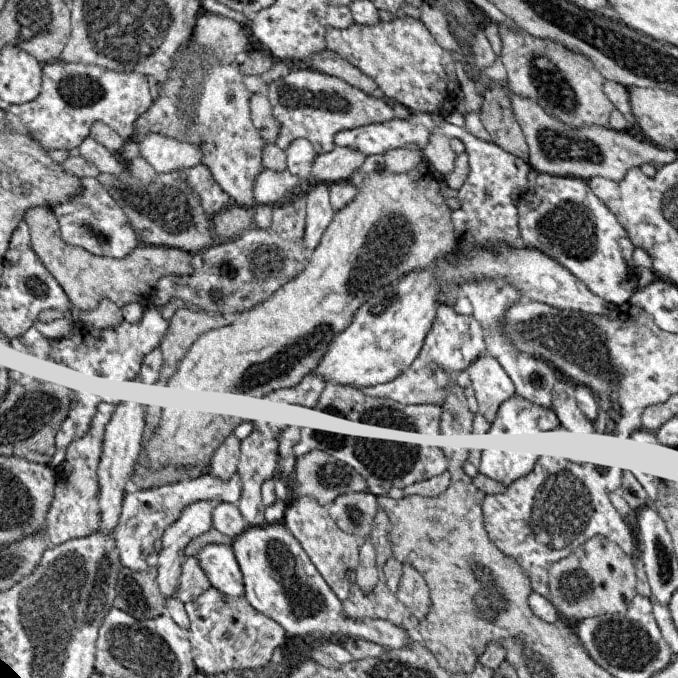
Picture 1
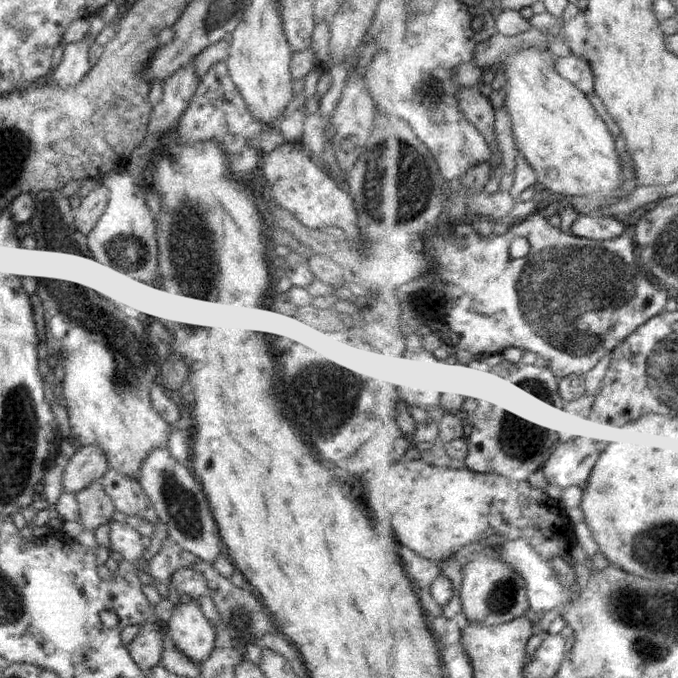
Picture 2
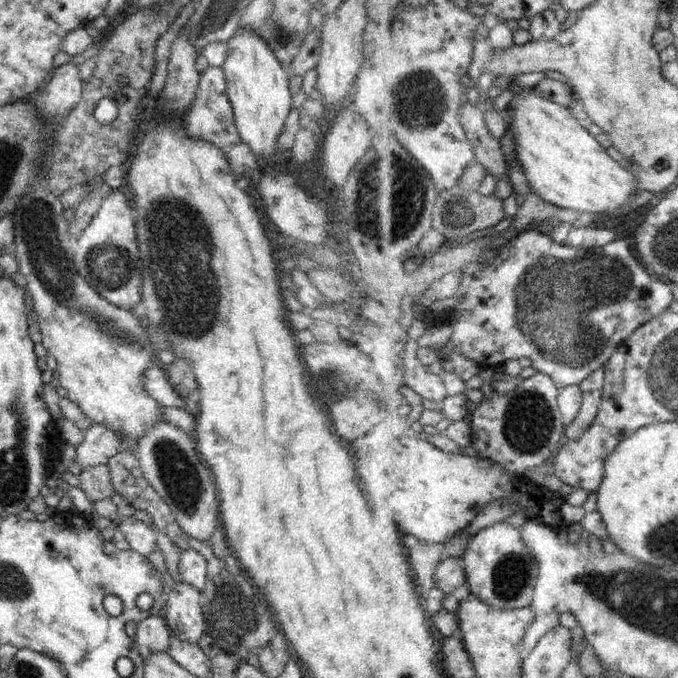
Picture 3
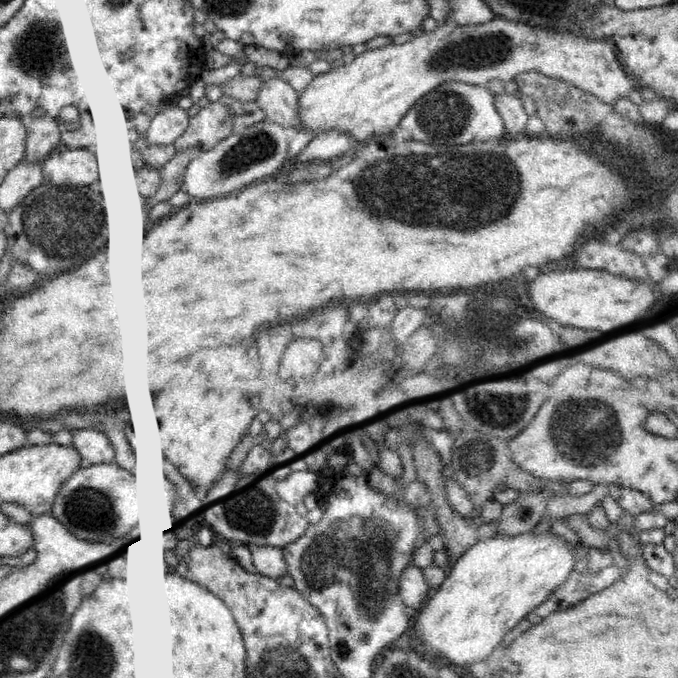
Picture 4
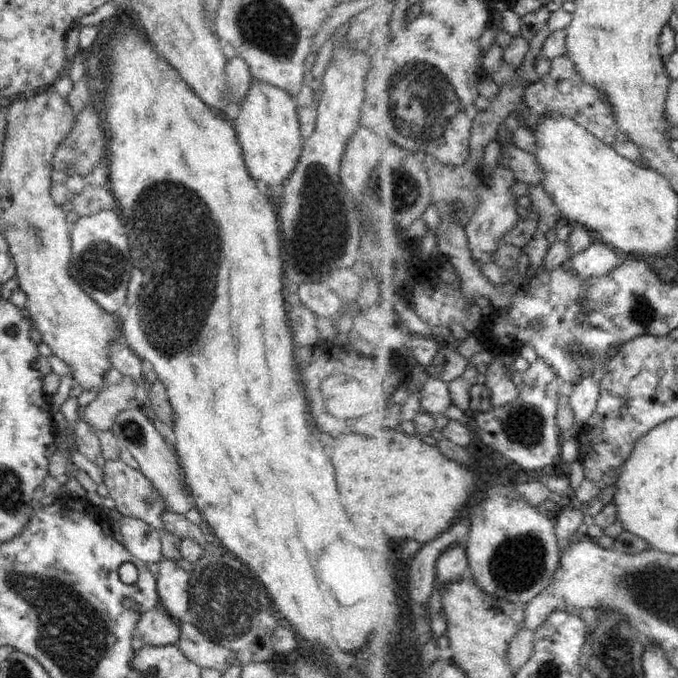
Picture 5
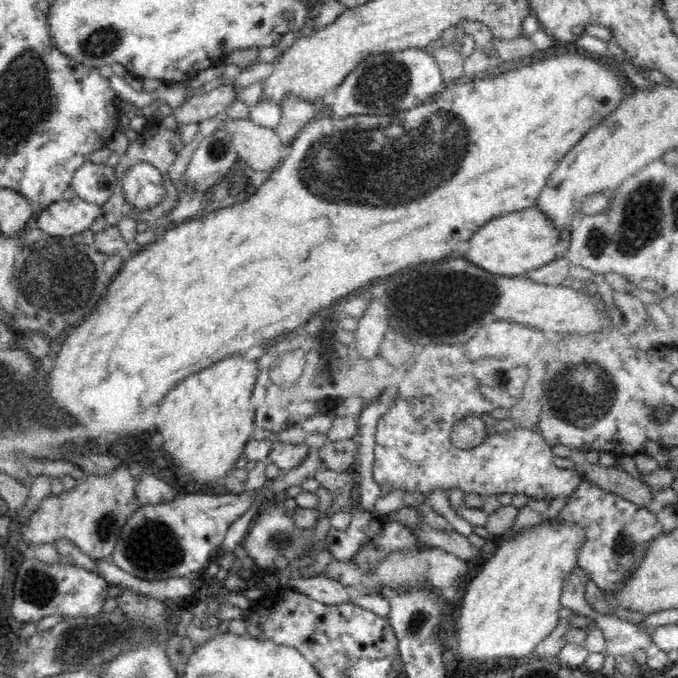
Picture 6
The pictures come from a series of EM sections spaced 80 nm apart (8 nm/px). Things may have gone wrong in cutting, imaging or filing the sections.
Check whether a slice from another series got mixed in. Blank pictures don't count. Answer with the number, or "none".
1

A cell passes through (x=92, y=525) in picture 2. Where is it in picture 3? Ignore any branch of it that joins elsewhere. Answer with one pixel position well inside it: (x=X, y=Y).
(x=95, y=483)

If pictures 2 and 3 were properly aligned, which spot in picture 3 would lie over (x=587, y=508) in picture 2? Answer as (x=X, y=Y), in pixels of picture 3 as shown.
(x=593, y=504)

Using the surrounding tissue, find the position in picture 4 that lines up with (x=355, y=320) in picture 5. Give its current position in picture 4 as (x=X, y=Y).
(x=377, y=370)

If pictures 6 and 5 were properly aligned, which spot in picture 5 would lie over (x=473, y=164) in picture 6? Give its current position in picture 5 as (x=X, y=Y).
(x=191, y=178)

